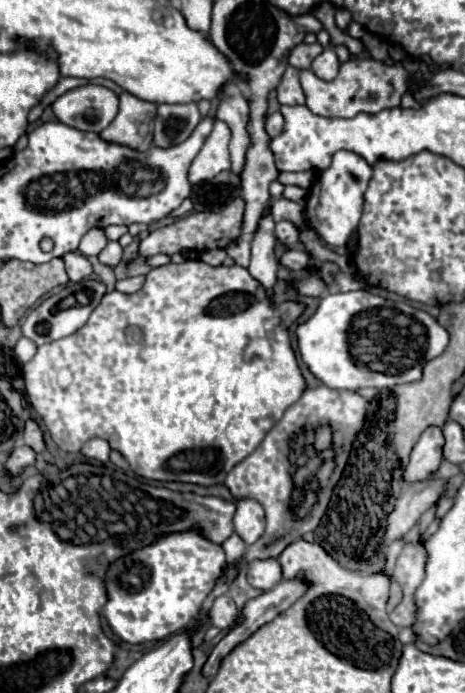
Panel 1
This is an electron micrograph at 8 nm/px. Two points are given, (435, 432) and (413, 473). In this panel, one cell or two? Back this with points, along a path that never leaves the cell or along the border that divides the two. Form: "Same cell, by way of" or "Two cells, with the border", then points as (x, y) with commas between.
Same cell, by way of (419, 467)

